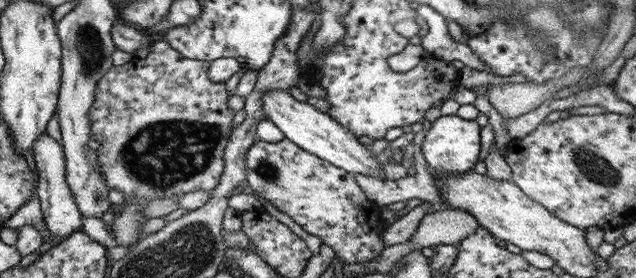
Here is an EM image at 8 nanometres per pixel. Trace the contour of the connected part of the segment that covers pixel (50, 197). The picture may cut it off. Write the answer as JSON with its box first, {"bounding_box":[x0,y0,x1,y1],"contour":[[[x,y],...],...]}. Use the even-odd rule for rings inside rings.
{"bounding_box":[31,131,83,241],"contour":[[[45,131],[39,135],[39,139],[33,143],[31,148],[32,157],[34,158],[33,162],[35,163],[38,175],[36,192],[41,208],[42,220],[45,222],[47,230],[51,233],[49,240],[44,241],[56,241],[59,237],[62,238],[62,236],[67,238],[71,233],[79,230],[83,218],[76,208],[74,197],[71,196],[70,188],[64,179],[65,163],[63,148],[49,138]]]}

